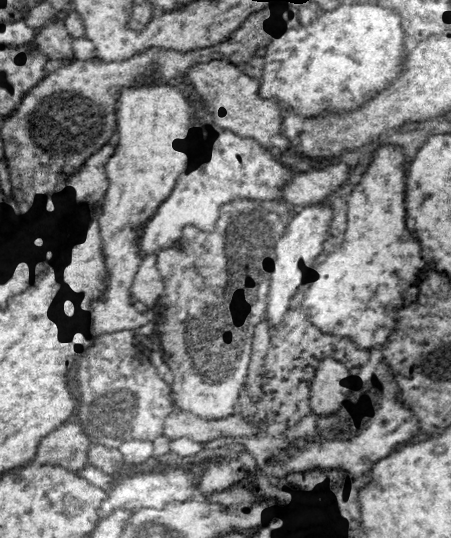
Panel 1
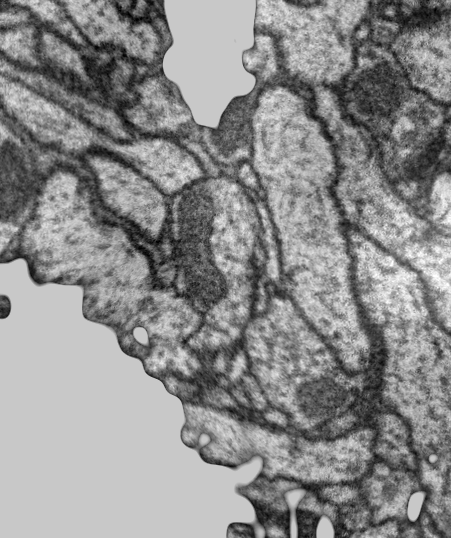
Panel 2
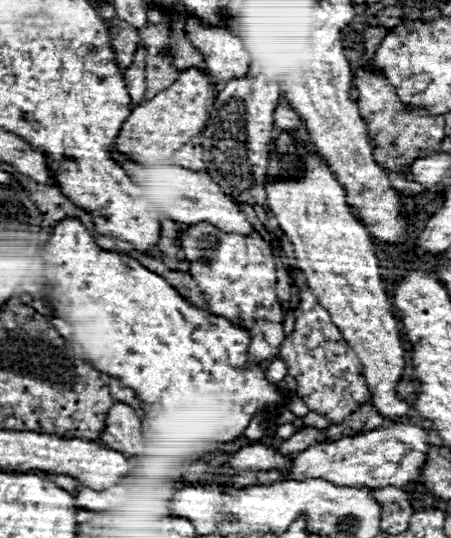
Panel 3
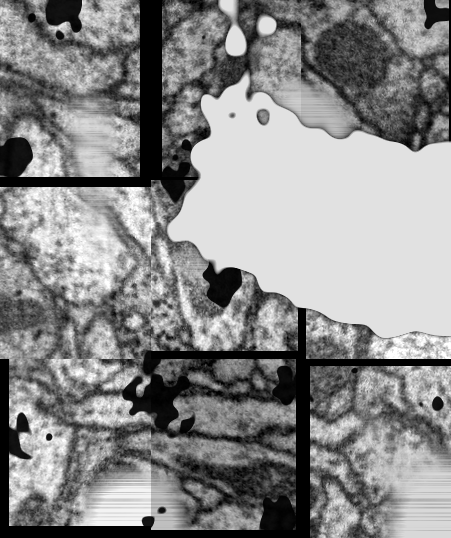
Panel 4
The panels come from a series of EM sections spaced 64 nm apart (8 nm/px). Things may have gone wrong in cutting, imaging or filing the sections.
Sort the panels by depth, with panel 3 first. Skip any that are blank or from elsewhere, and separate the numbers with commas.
3, 2, 4, 1

